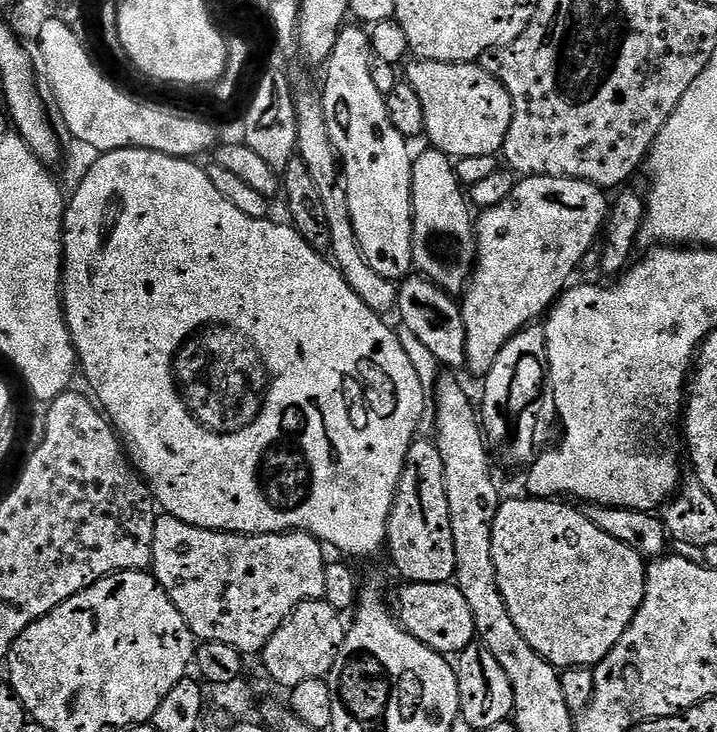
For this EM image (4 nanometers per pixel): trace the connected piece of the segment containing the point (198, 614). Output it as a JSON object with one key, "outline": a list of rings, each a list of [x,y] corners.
{"outline":[[[160,514],[157,515],[154,526],[154,546],[152,547],[150,571],[162,586],[164,593],[170,598],[170,602],[174,602],[178,614],[182,614],[182,618],[190,626],[192,635],[196,637],[197,641],[226,642],[226,646],[234,646],[234,650],[243,652],[245,657],[252,658],[255,652],[256,655],[263,653],[266,642],[270,642],[270,638],[274,638],[274,630],[278,630],[278,626],[282,626],[282,622],[286,622],[286,618],[290,618],[290,614],[297,606],[307,600],[324,599],[324,591],[326,590],[324,552],[326,553],[325,545],[309,536],[307,532],[267,532],[261,536],[243,536],[240,532],[215,532],[209,528],[190,526],[178,518]]]}

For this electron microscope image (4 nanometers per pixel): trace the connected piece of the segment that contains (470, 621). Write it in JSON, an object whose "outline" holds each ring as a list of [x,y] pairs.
{"outline":[[[408,582],[403,586],[405,588],[400,592],[400,612],[398,608],[398,619],[401,626],[411,636],[418,638],[418,642],[429,644],[435,652],[459,654],[464,652],[466,646],[470,646],[477,639],[474,614],[470,610],[470,605],[466,603],[466,598],[462,594],[462,590],[458,590],[455,582],[446,584],[413,584]]]}

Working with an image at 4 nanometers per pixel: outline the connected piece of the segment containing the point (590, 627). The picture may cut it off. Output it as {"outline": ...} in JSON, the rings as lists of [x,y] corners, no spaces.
{"outline":[[[556,498],[505,499],[494,518],[492,549],[498,590],[514,626],[556,669],[592,668],[614,650],[644,600],[646,560],[606,530],[598,530],[583,511]]]}

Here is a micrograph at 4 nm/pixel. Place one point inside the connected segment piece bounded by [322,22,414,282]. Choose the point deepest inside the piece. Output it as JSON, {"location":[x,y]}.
{"location":[376,167]}

